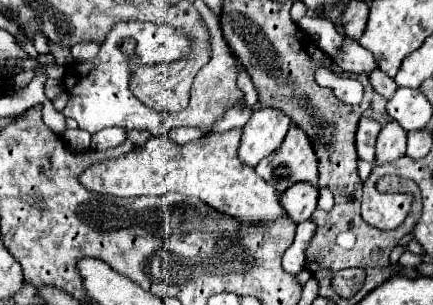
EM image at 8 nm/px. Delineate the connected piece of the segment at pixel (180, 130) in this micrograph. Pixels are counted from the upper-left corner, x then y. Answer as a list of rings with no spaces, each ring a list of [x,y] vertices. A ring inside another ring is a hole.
[[[176,127],[176,129],[170,131],[170,141],[188,143],[188,141],[194,141],[194,139],[198,139],[202,135],[204,135],[204,131],[196,129],[196,127]]]

